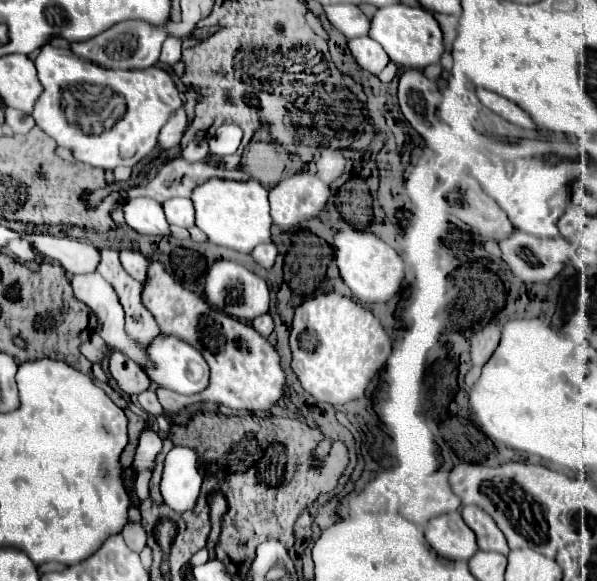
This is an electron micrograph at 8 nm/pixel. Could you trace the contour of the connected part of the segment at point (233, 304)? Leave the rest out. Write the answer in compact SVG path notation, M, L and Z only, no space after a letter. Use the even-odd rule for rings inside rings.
M217 260L209 266L205 274L205 300L209 306L213 306L219 312L225 312L227 316L251 322L253 318L269 310L269 288L261 276L253 274L245 266L233 260Z

